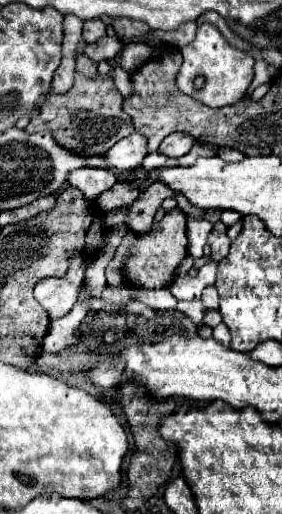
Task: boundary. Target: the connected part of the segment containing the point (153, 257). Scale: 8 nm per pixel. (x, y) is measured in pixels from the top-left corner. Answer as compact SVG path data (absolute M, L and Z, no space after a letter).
M180 209L166 211L162 221L152 223L146 235L136 235L128 247L126 259L122 263L122 277L130 287L136 289L160 289L170 287L176 279L176 269L180 261L188 255L186 239L186 215Z

